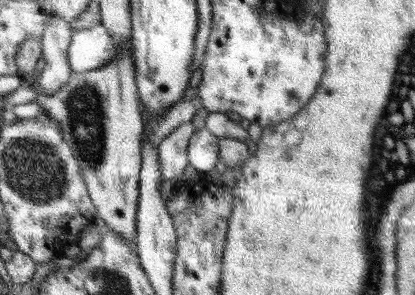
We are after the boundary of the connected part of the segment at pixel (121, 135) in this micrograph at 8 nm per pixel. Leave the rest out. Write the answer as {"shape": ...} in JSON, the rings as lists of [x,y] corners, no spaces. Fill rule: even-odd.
{"shape":[[[121,50],[105,66],[82,73],[72,73],[69,82],[56,90],[52,96],[36,96],[40,107],[47,111],[54,121],[61,125],[65,142],[74,152],[78,164],[85,172],[86,185],[90,196],[97,205],[98,216],[110,229],[124,237],[124,243],[130,249],[136,249],[136,213],[139,199],[139,175],[141,170],[142,142],[144,140],[144,122],[139,104],[138,89],[135,82],[135,67],[131,52]]]}

